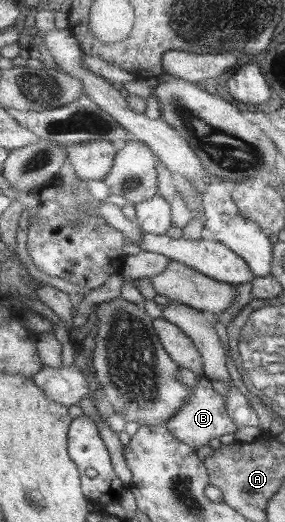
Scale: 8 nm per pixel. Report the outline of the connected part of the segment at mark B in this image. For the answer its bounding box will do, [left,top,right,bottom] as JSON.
[167,368,239,450]

